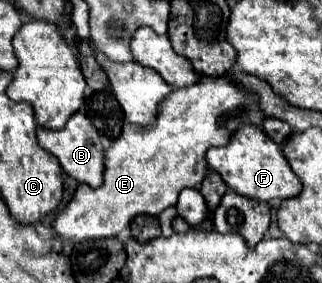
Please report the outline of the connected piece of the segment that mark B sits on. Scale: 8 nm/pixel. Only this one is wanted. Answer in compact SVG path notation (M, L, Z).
M82 112L72 114L72 118L64 126L64 130L52 132L46 128L38 128L38 142L44 150L48 150L52 156L58 158L62 170L70 178L74 178L80 184L88 184L90 188L102 186L102 182L104 182L104 148L100 144L98 130Z

